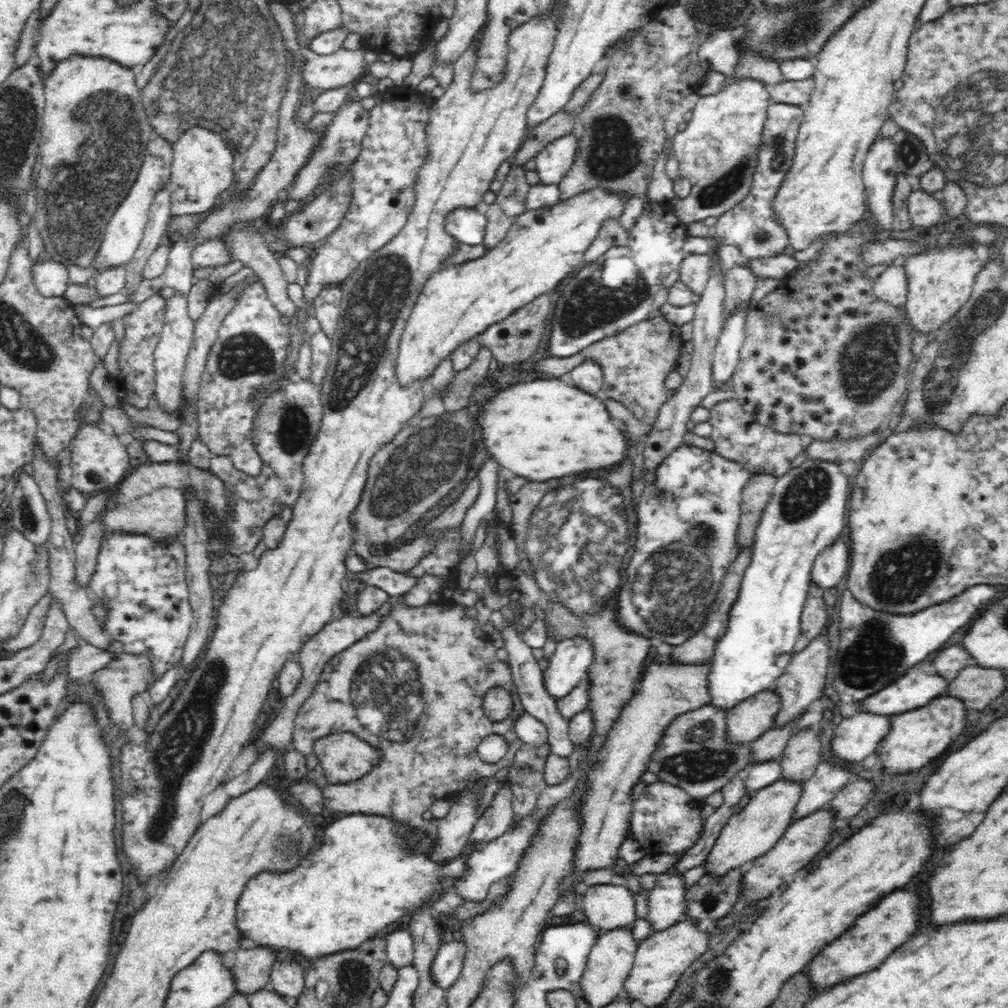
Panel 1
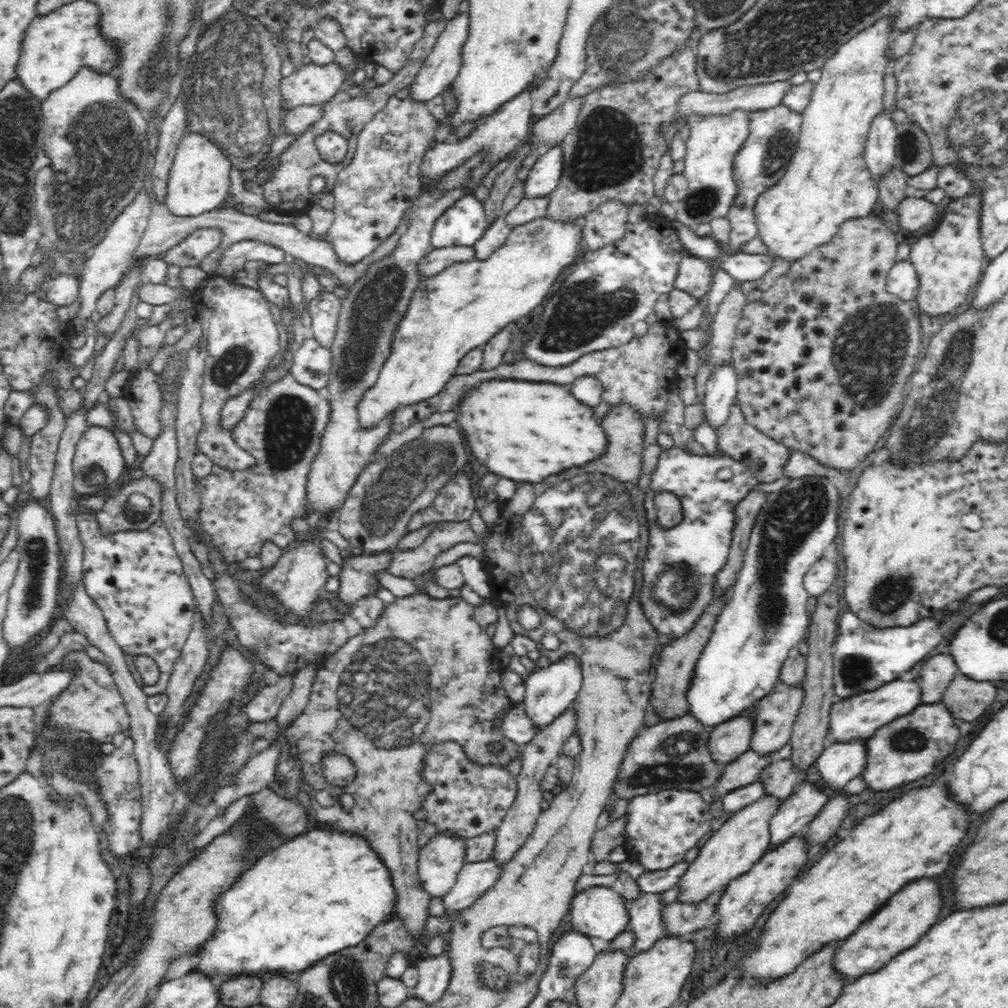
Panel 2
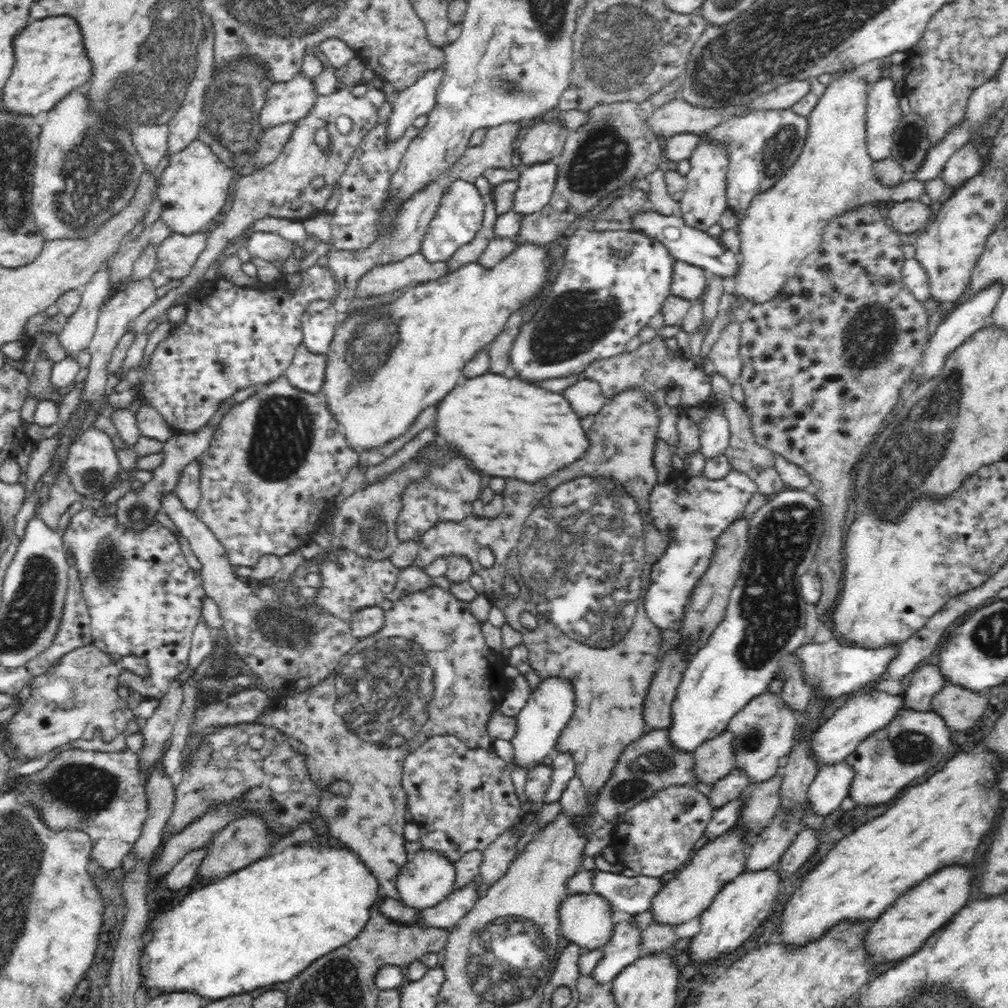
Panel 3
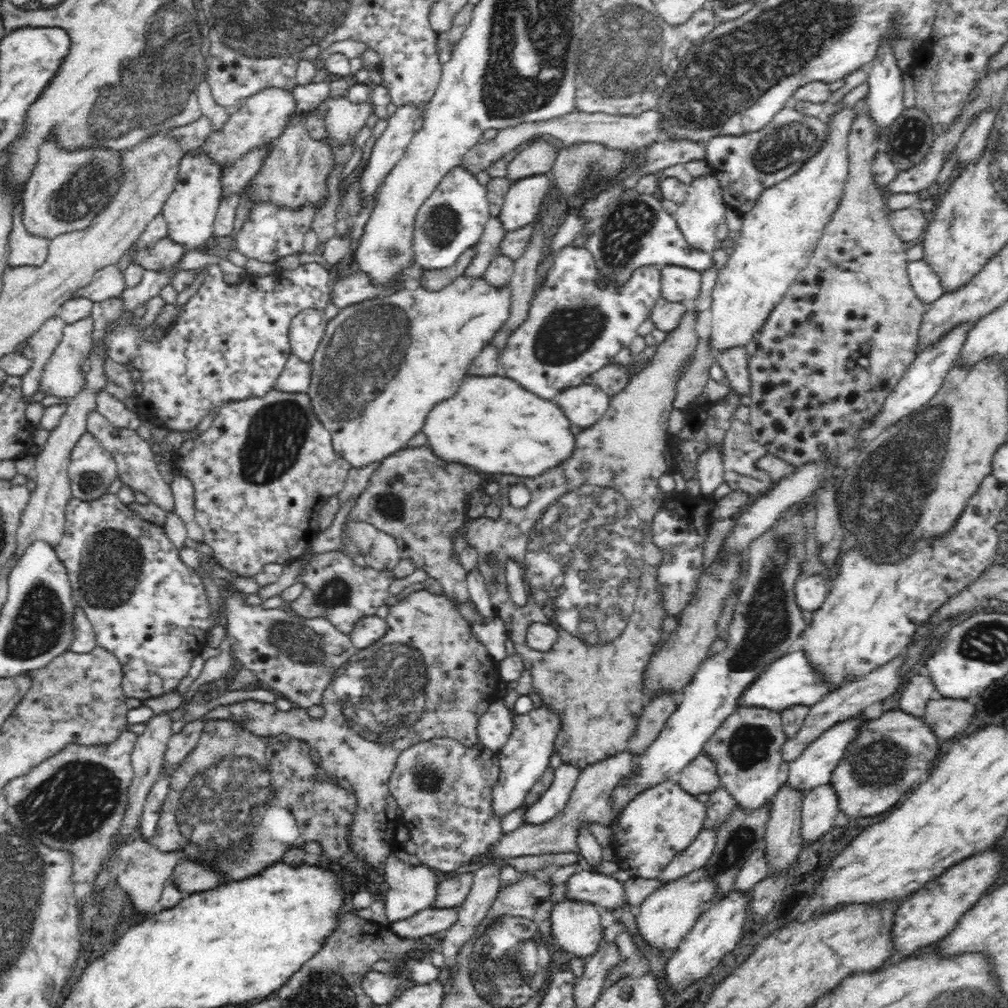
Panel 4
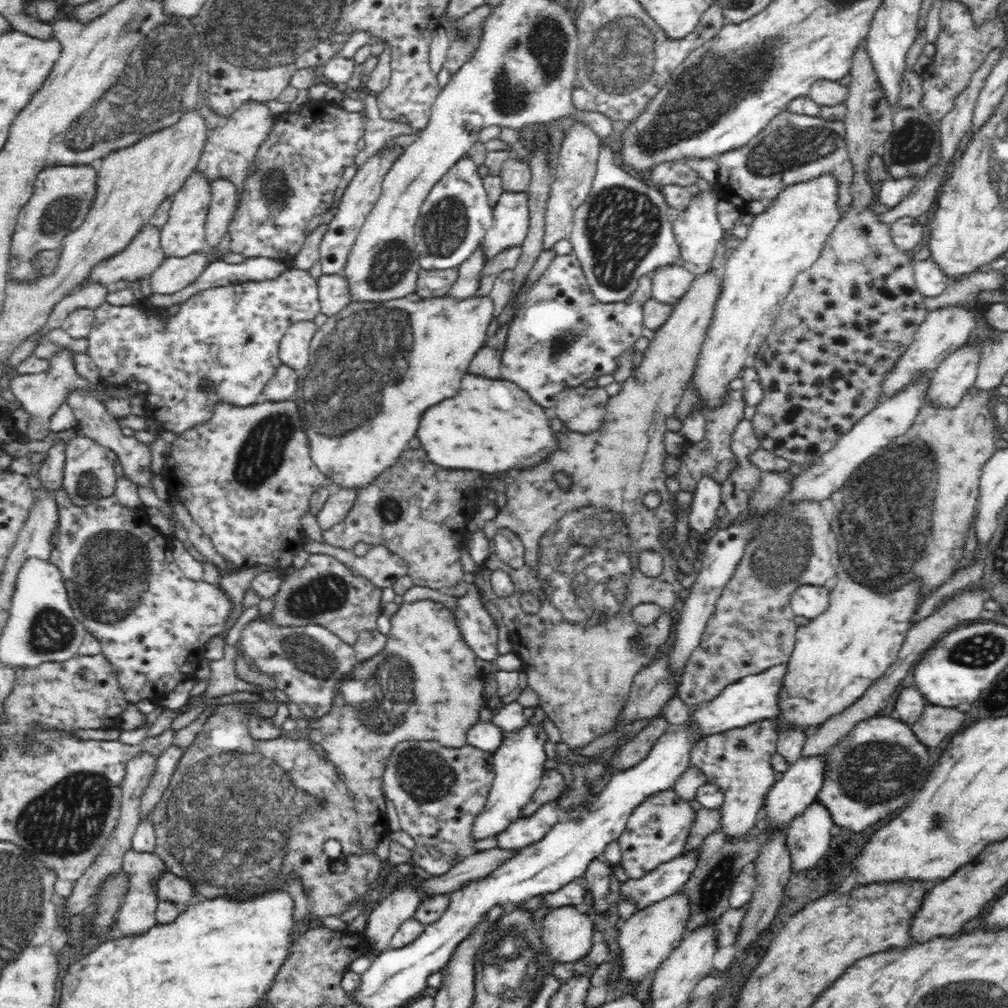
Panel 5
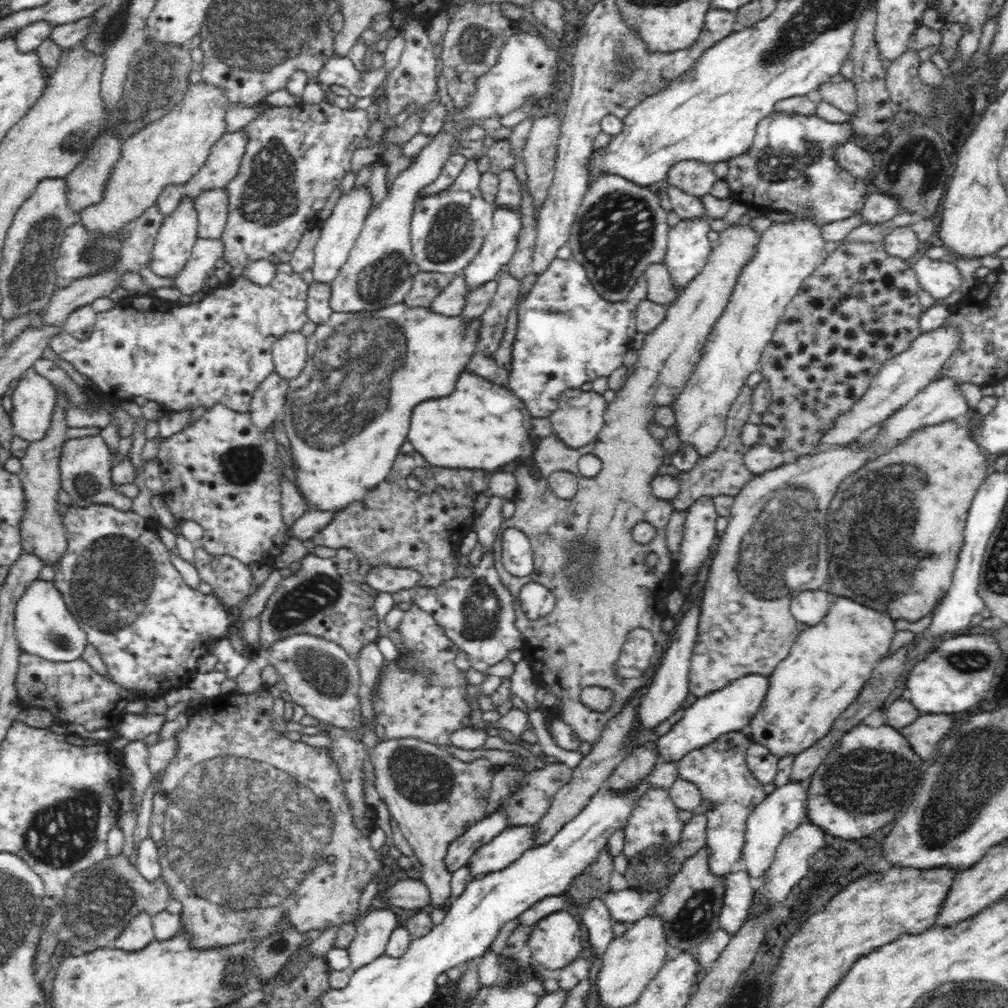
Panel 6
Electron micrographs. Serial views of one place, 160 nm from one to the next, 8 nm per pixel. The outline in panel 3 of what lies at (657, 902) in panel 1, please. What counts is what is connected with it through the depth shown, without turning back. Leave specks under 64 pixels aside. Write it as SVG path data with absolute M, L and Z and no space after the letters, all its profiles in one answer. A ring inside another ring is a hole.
M629 917L614 923L612 936L602 948L602 958L590 973L596 983L612 983L618 973L641 957L642 951L638 949L641 931Z

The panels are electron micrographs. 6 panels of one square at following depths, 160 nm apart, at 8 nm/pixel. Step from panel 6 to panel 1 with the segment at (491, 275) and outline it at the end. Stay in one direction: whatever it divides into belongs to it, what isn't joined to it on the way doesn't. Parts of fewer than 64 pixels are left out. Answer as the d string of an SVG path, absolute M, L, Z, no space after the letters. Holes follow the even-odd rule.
M570 133L553 141L535 158L535 171L539 177L539 184L542 185L558 185L576 160L576 136Z

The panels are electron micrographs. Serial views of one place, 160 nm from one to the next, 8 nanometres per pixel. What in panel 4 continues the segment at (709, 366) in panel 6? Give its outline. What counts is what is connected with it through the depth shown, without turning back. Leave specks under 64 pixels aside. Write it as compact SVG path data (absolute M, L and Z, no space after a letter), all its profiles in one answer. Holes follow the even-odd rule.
M846 108L832 116L828 124L829 133L826 144L798 172L786 177L786 180L767 188L755 202L750 212L741 214L742 228L739 237L728 250L728 258L724 267L718 271L717 281L712 292L711 331L708 344L718 353L732 347L744 347L754 332L758 331L770 316L775 306L789 292L798 273L808 266L810 257L816 250L824 228L830 222L831 216L838 208L845 192L845 184L849 174L849 135L853 126L854 110Z

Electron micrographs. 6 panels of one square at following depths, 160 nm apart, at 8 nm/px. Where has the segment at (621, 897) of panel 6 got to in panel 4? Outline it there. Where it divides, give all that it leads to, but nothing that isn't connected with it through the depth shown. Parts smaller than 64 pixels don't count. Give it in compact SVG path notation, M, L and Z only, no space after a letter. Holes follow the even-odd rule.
M702 829L698 836L690 843L690 846L679 852L664 870L656 876L660 886L686 876L690 871L702 867L712 856L716 844L717 829Z

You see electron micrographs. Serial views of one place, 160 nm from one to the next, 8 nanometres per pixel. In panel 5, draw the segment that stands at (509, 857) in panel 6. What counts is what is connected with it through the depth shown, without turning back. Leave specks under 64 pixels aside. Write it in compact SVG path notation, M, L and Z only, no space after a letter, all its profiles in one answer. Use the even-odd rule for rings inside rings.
M555 800L540 807L534 815L521 816L496 835L498 849L516 851L538 842L558 821L562 820L562 812Z

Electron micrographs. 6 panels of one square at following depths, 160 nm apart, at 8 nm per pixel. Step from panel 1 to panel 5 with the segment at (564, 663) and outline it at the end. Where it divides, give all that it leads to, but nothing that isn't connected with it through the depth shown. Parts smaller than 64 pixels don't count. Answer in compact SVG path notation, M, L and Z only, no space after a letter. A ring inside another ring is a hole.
M528 724L517 731L505 733L502 744L492 753L495 779L485 807L474 822L474 839L484 840L496 836L521 817L545 774L544 760L549 760L549 754L544 754L544 744L549 743L542 726L534 728Z

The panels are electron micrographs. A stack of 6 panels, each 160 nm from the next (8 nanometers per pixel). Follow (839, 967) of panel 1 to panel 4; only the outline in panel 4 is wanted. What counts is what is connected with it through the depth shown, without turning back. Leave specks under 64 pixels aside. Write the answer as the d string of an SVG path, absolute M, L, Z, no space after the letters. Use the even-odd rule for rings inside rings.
M988 850L978 856L966 858L964 862L952 866L948 872L944 872L934 882L928 882L918 892L914 892L896 912L896 924L894 924L894 946L902 954L918 952L918 948L932 946L935 940L942 940L950 931L954 930L954 924L962 918L966 910L970 910L980 896L984 896L1002 872L1004 854L1000 850Z

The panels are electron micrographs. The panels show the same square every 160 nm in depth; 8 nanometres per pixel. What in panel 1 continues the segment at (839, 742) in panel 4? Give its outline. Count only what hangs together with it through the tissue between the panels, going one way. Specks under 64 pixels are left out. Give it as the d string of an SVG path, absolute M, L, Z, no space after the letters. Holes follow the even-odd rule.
M914 666L886 688L859 701L854 714L872 713L890 717L896 713L905 713L942 696L948 683L949 681L940 675L926 674Z

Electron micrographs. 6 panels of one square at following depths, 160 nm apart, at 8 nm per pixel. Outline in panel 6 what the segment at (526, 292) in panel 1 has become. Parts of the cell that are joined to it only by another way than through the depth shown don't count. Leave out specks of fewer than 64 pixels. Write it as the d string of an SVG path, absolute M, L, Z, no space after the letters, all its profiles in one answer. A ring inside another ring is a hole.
M396 303L376 309L375 311L362 311L357 313L332 313L330 318L307 337L307 356L306 366L300 373L300 376L288 381L288 392L284 398L284 412L282 412L282 421L284 421L284 430L286 432L285 445L288 442L288 452L290 453L290 471L294 472L294 480L299 493L306 500L308 510L316 511L334 511L344 510L350 504L358 502L364 498L365 494L377 487L390 472L393 467L394 459L400 453L400 446L406 442L406 434L408 434L408 426L410 426L410 414L412 408L424 400L430 398L442 398L448 396L454 390L454 380L458 380L458 376L465 371L472 355L477 352L476 344L478 340L478 328L480 328L481 320L465 320L464 316L447 317L442 313L432 312L426 307L410 307L404 303ZM324 364L324 368L320 366ZM388 400L388 402L386 402ZM330 406L342 406L342 410L332 410L328 416ZM382 408L386 408L382 412ZM314 442L314 444L312 444Z

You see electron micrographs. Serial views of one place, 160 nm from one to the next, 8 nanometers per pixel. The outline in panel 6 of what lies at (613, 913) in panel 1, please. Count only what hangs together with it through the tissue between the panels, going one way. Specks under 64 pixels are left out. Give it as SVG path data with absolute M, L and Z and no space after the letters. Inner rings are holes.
M568 911L542 917L530 930L526 940L531 957L550 970L568 966L582 952L582 930Z

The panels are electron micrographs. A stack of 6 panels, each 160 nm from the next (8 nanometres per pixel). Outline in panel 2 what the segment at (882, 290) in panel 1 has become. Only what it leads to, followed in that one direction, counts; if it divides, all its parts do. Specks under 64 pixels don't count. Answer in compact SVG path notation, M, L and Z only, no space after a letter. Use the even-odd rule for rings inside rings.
M907 258L897 262L888 273L886 290L904 301L914 301L918 294L919 278L914 265Z

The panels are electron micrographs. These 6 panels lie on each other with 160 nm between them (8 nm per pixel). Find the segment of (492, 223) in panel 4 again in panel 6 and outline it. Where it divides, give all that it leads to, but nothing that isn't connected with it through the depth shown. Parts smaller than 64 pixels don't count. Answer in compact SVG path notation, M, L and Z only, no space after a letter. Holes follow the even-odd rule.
M460 273L455 274L451 277L449 285L436 296L428 308L447 317L458 316L462 313L468 294L464 277Z

